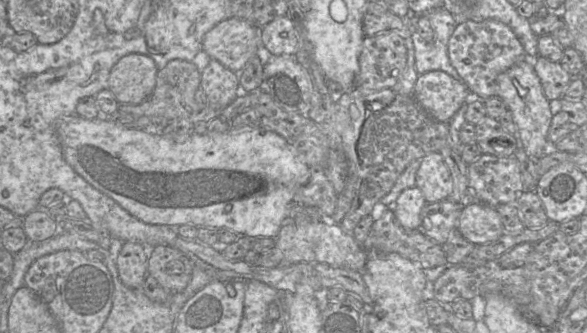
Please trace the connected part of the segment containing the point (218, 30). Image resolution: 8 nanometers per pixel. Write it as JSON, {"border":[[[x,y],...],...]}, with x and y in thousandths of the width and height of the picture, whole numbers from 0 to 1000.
{"border":[[[402,51],[370,69],[344,120],[344,150],[399,216],[441,165],[443,144],[443,84]]]}

